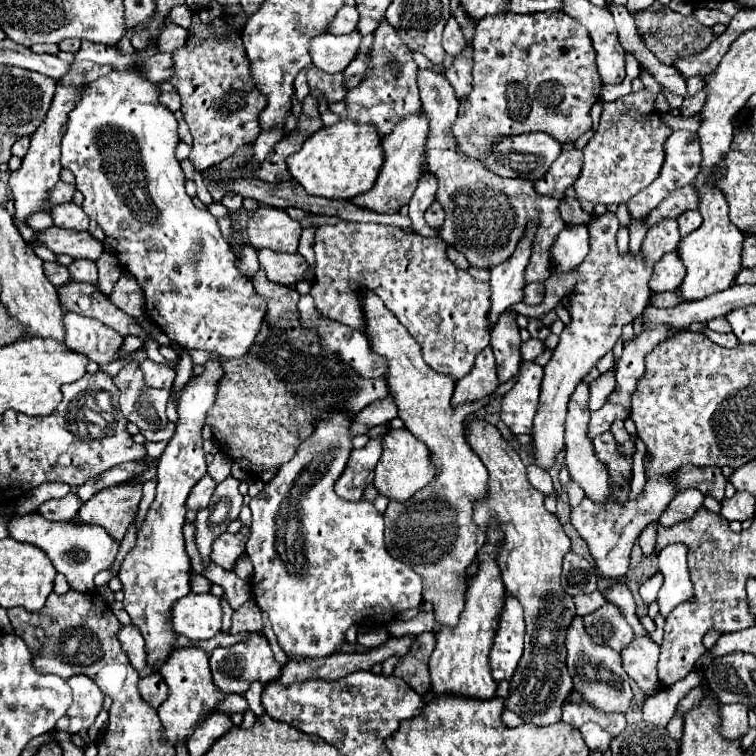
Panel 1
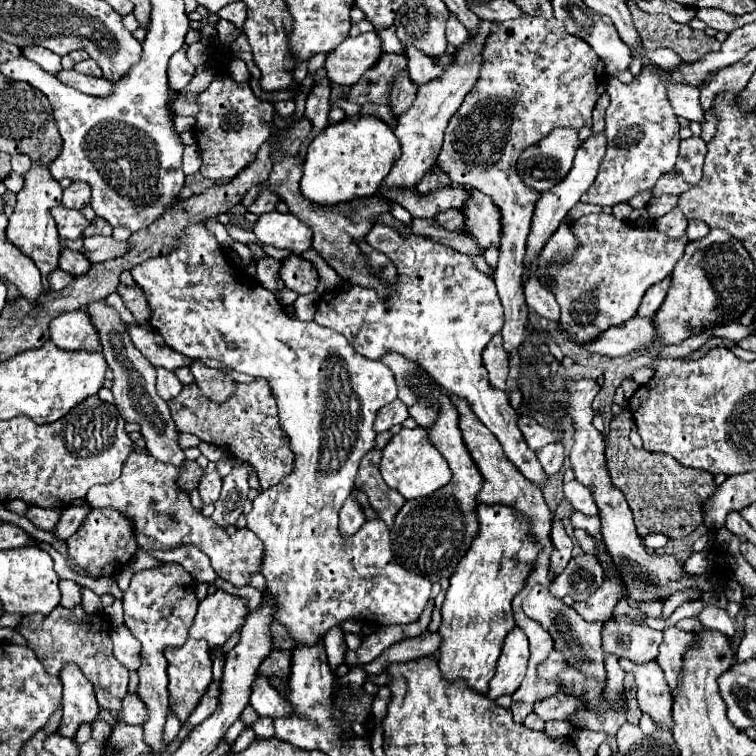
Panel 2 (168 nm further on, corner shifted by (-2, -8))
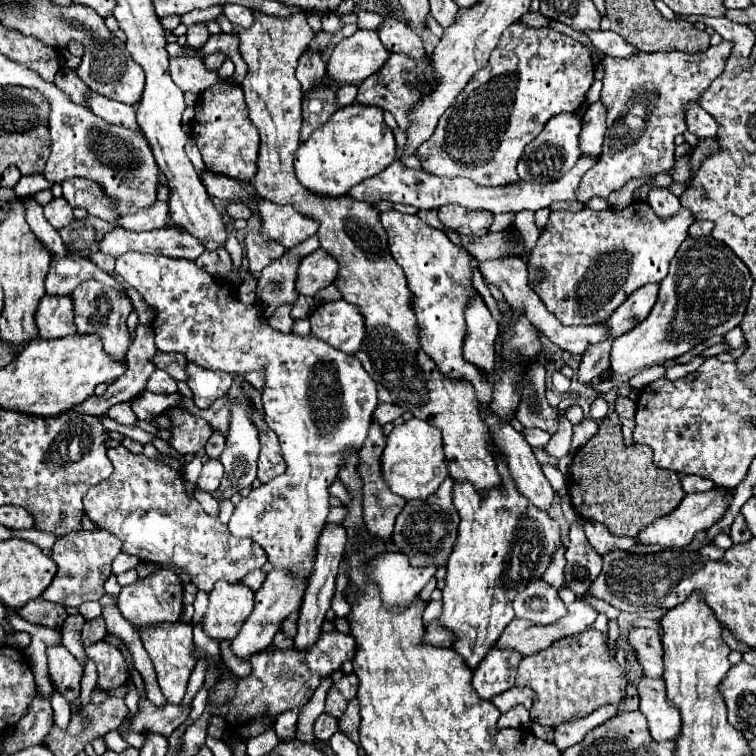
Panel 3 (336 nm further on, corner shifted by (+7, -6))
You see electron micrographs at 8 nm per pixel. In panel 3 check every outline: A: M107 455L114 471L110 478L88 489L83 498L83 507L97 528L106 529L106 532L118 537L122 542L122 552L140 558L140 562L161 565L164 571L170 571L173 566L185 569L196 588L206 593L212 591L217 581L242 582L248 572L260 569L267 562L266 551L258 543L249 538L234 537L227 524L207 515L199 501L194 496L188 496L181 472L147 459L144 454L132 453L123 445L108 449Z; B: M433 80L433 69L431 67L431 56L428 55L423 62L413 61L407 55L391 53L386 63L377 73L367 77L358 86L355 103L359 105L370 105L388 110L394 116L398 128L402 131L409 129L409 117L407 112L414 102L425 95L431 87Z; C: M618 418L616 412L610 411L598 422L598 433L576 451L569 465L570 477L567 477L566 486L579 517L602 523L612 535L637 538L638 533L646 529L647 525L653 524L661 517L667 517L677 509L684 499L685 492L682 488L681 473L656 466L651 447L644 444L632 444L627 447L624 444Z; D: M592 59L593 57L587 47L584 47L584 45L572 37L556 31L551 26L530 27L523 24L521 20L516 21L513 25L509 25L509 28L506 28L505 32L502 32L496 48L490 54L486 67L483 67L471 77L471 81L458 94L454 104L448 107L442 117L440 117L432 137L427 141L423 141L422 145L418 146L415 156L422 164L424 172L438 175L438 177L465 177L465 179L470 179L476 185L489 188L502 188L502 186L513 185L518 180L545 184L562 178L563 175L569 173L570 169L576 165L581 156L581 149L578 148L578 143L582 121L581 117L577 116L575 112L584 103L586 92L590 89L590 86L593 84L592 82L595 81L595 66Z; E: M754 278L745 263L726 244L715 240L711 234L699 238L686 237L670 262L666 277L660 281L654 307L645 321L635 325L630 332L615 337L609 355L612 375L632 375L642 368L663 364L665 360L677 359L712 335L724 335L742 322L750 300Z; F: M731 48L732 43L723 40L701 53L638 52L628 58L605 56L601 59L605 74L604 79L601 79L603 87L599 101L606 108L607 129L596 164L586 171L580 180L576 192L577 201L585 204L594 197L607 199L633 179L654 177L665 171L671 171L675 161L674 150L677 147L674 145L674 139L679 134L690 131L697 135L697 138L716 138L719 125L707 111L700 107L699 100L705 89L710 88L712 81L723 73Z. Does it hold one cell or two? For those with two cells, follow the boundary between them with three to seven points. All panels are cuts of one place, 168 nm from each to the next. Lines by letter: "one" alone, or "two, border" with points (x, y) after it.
A: one
B: one
C: one
D: two, border (574, 113), (559, 112), (552, 116), (523, 149), (516, 164), (516, 172), (519, 179)
E: one
F: two, border (698, 104), (691, 102), (684, 107), (684, 122), (687, 130)

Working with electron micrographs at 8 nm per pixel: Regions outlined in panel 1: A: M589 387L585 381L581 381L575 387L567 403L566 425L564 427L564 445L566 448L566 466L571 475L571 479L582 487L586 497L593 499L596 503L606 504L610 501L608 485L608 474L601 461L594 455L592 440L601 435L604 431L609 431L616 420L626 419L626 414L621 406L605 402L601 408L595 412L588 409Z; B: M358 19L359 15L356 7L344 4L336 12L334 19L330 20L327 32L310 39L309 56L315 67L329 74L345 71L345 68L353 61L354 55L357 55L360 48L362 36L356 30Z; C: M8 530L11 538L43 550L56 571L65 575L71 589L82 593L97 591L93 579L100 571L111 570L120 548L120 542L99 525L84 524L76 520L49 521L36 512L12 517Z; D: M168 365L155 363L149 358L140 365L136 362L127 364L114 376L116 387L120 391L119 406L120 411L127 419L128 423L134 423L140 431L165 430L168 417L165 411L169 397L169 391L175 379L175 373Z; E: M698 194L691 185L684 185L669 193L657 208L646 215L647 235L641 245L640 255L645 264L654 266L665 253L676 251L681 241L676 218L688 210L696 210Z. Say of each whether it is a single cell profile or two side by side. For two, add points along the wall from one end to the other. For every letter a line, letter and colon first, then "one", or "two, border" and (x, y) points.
A: two, border (590, 412), (587, 436), (592, 439)
B: two, border (355, 30), (339, 35), (325, 32)
C: one
D: two, border (140, 365), (143, 380), (147, 385), (168, 391)
E: two, border (675, 219), (664, 218), (648, 228)

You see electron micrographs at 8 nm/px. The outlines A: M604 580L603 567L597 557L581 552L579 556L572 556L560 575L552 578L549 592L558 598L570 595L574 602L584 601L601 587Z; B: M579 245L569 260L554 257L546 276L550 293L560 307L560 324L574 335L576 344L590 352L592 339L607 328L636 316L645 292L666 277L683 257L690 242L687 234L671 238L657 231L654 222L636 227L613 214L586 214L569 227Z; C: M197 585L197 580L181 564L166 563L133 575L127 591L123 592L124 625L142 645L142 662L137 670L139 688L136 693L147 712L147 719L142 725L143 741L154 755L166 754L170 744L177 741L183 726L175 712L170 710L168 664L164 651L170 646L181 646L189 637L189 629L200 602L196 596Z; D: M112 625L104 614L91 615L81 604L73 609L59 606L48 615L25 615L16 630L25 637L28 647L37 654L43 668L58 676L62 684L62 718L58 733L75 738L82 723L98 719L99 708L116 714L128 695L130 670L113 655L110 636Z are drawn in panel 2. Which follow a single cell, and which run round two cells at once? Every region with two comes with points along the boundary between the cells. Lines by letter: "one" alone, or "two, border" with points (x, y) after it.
A: one
B: one
C: two, border (169, 709), (163, 726), (163, 737), (170, 743)
D: two, border (58, 676), (60, 668), (65, 662), (73, 662), (92, 685), (96, 702), (100, 706)

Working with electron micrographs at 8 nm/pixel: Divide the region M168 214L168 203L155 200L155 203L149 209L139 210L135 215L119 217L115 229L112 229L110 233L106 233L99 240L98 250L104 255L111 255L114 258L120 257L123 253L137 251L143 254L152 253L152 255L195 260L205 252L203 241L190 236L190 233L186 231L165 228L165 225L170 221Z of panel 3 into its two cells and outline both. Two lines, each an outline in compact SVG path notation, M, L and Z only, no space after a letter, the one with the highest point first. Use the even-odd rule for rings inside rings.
M155 200L149 209L139 210L135 215L119 217L117 226L126 231L146 232L165 228L169 223L168 203Z
M116 226L99 240L98 250L104 255L120 257L123 253L137 251L152 255L195 260L205 252L203 241L176 228L153 231L126 231Z

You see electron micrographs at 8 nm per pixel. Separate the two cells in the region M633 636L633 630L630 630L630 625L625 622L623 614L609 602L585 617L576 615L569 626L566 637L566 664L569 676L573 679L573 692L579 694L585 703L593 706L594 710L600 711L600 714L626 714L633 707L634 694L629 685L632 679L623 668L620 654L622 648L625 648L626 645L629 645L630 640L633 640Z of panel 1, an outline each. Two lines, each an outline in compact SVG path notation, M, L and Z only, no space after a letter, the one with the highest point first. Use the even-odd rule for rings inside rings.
M605 603L596 611L582 617L586 634L595 643L611 647L613 651L620 652L633 640L633 630L625 622L623 614L612 603Z
M579 615L575 616L575 619L573 619L573 621L571 622L571 626L569 626L569 630L567 632L567 637L566 637L566 648L567 648L566 664L567 664L569 676L571 676L573 679L573 692L579 694L583 699L583 701L585 701L585 703L588 703L590 706L593 706L594 710L600 711L600 714L626 714L627 711L629 711L629 709L633 707L634 694L633 694L633 691L631 691L632 690L631 685L629 685L632 679L629 677L628 673L625 671L625 668L623 668L620 652L613 651L611 647L601 646L595 643L593 639L591 639L589 635L586 634L584 625L582 623L582 617L580 617Z

